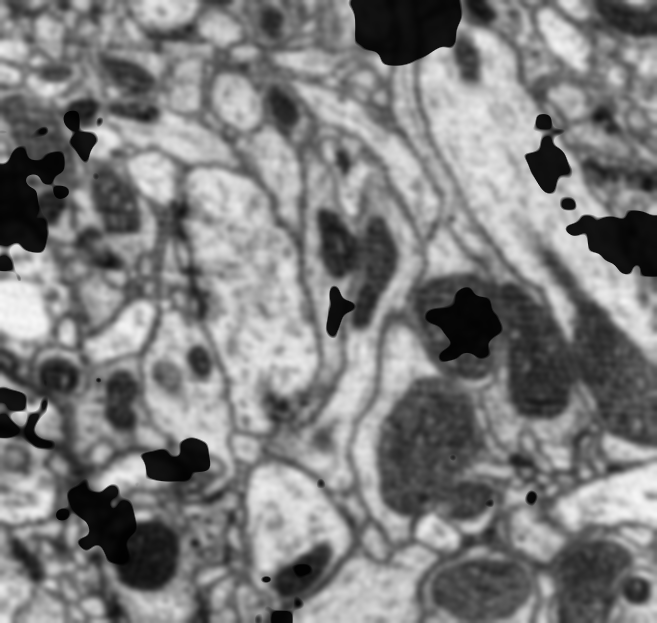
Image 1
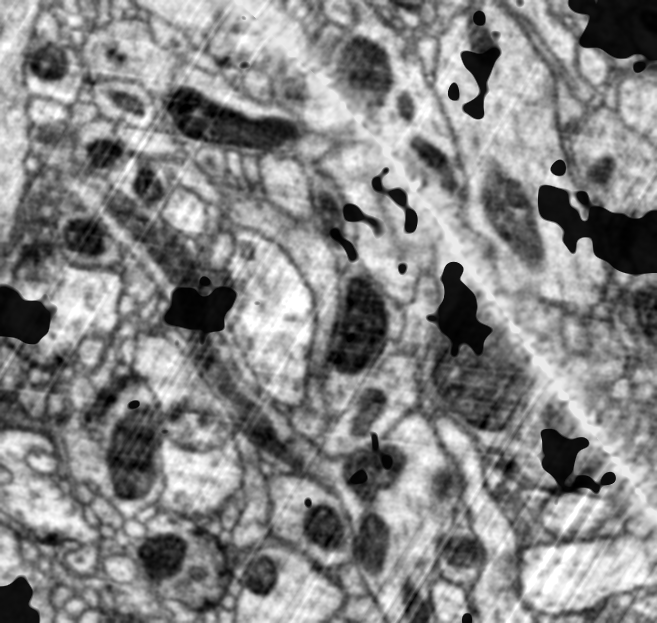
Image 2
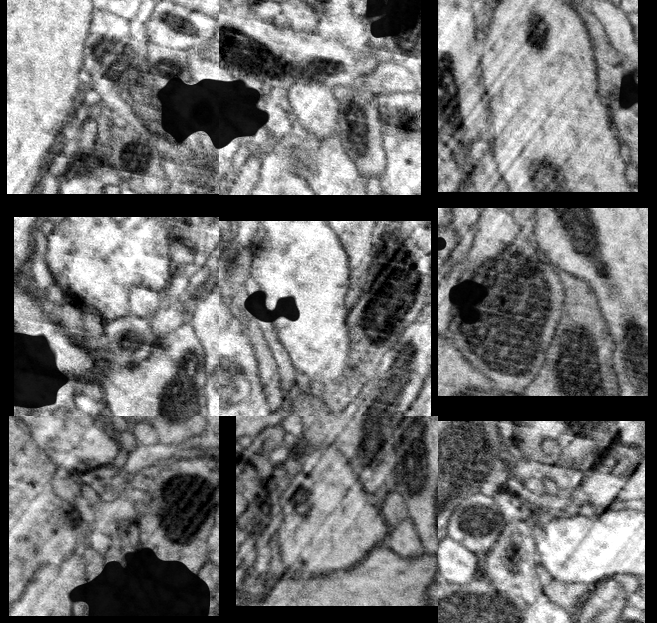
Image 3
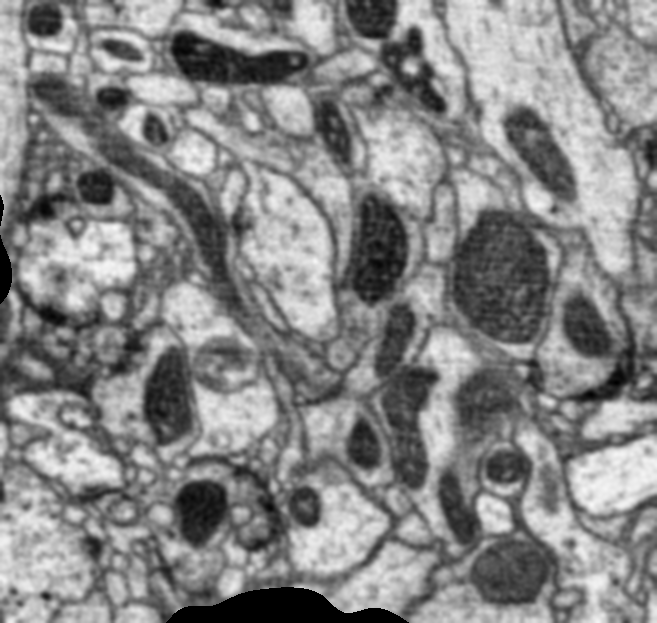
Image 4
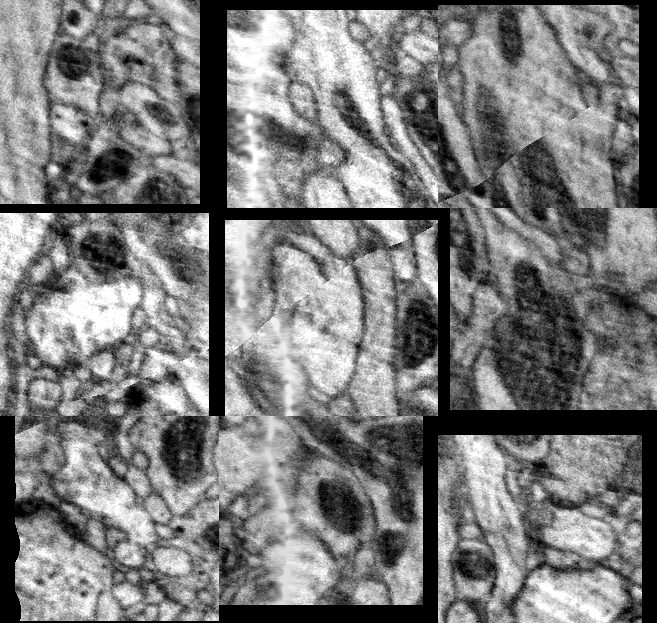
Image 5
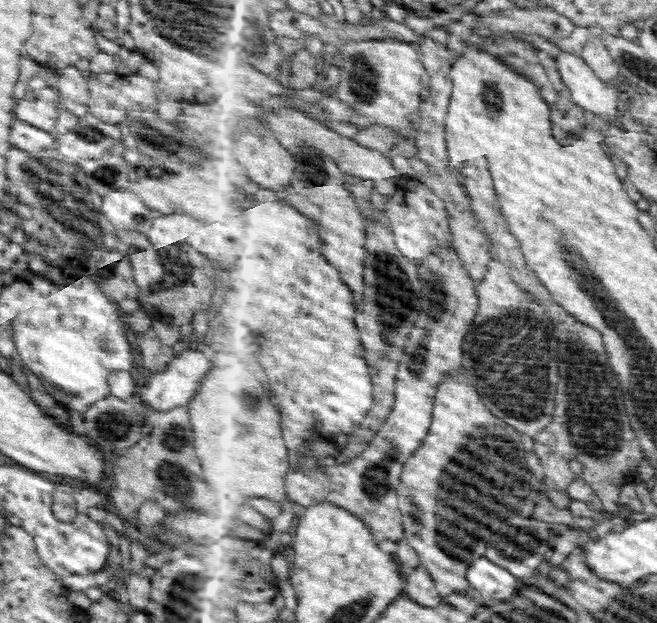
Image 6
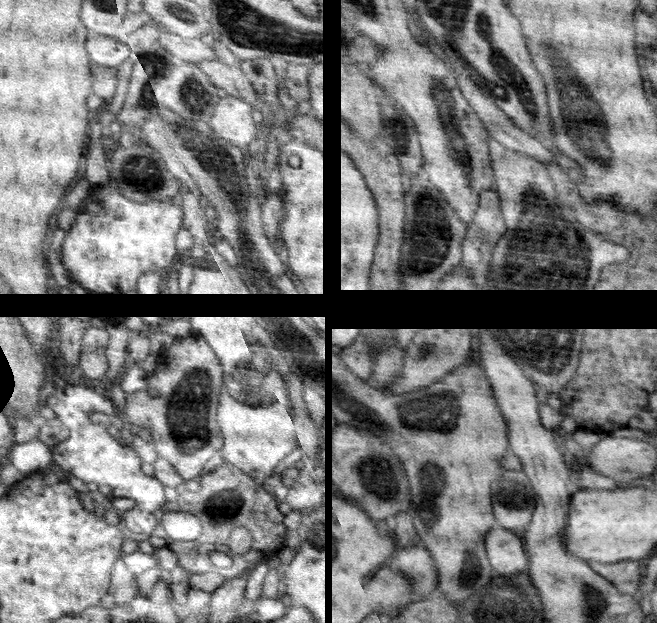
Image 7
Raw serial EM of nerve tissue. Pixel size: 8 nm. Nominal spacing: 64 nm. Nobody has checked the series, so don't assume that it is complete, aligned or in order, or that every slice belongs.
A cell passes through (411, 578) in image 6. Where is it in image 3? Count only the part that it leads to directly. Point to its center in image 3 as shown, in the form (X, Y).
(405, 539)

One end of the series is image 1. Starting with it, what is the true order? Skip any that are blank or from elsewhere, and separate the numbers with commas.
1, 6, 3, 4, 2, 7, 5

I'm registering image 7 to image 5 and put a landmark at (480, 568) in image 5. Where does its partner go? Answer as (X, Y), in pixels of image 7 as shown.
(517, 497)

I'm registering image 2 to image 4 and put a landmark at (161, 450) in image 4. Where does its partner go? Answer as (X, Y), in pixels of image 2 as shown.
(123, 503)

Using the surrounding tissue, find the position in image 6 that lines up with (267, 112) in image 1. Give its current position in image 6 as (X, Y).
(294, 162)

